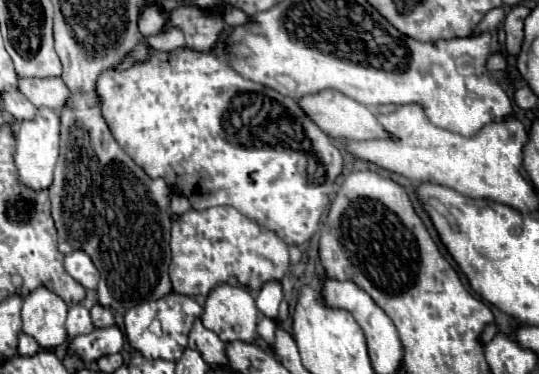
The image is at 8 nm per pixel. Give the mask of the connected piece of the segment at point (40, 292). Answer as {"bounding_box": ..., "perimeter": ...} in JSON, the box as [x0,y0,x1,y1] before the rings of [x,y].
{"bounding_box":[21,287,67,349],"perimeter":[[[39,287],[25,297],[21,317],[23,331],[29,337],[37,339],[41,349],[55,349],[57,345],[65,343],[67,305],[59,295],[55,295],[47,287]]]}

